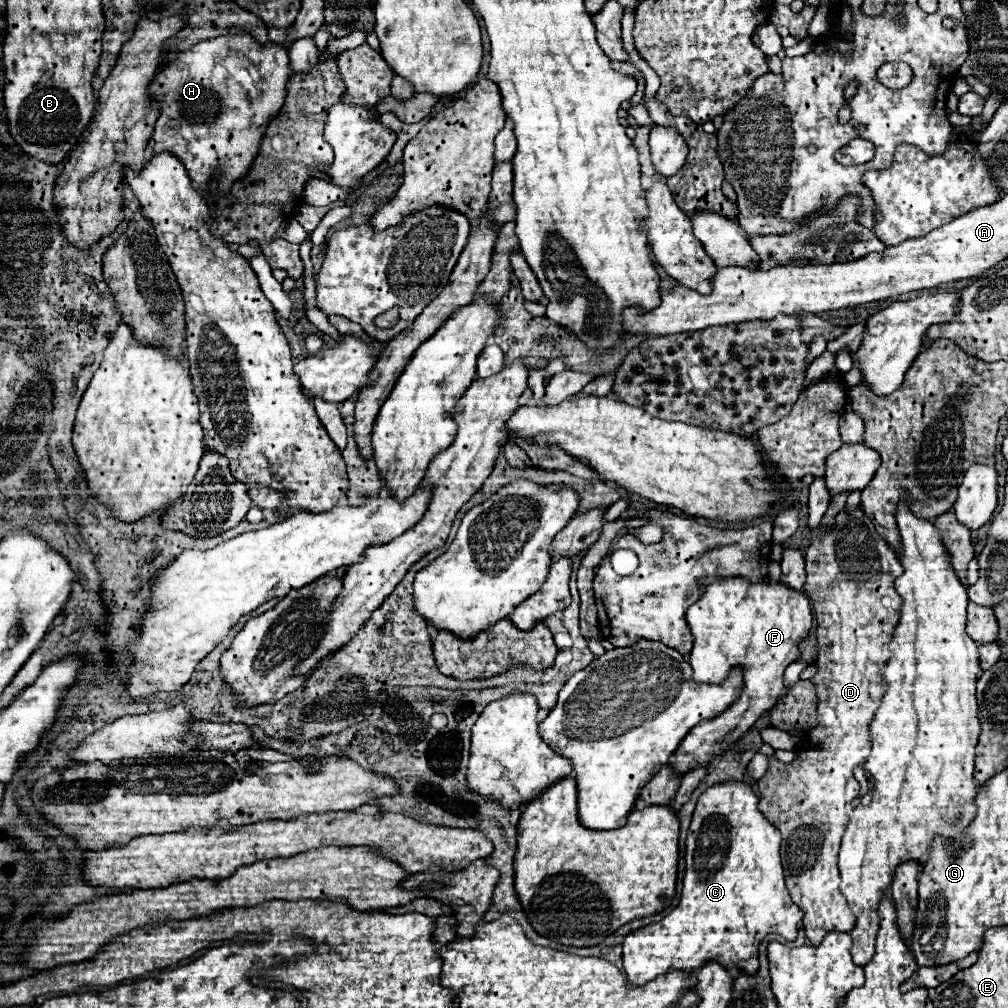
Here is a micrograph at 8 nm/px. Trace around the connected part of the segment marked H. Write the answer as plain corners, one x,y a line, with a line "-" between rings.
226,32
222,36
202,40
190,46
184,52
178,52
176,58
164,66
164,70
154,78
150,92
160,102
160,116
154,126
154,152
168,150
176,154
190,178
192,184
204,192
208,198
208,180
220,170
220,194
226,194
226,188
234,184
234,180
248,172
250,160
254,160
258,152
258,144
262,140
262,132
266,132
266,124
280,112
286,98
286,84
292,76
288,48
284,44
266,42
260,44
248,32

